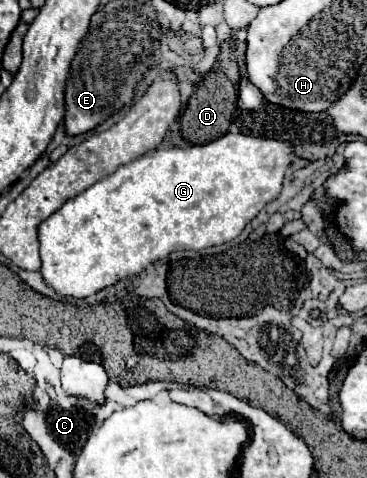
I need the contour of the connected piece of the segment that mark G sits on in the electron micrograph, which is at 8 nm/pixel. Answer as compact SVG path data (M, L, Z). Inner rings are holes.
M225 134L209 144L201 144L201 146L189 146L189 148L159 148L159 150L153 150L153 152L147 152L145 156L117 168L117 172L113 172L111 176L103 178L101 182L97 182L95 186L87 188L85 192L81 192L79 196L67 200L55 214L51 214L47 220L43 220L37 228L37 234L39 234L39 254L41 254L41 276L43 276L43 282L53 288L59 296L63 298L89 298L93 294L97 294L99 290L107 288L107 286L113 286L117 284L119 280L125 280L125 278L133 278L137 274L141 274L149 264L169 256L171 252L177 252L177 250L203 250L203 248L209 248L209 246L217 246L217 244L225 244L233 238L237 238L241 234L241 230L245 228L247 222L251 222L259 210L263 210L263 206L267 202L271 202L273 198L279 196L281 192L281 182L283 182L283 174L285 174L285 168L289 168L293 160L293 146L287 144L287 142L279 142L279 140L273 140L273 138L255 138L255 136L247 136L247 134Z

